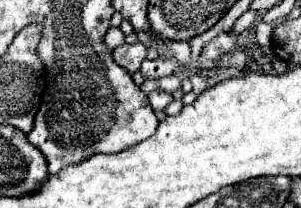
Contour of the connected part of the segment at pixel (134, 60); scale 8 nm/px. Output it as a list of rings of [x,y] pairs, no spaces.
[[[123,43],[119,47],[115,47],[113,51],[113,59],[117,65],[121,65],[129,75],[133,75],[135,71],[139,71],[141,67],[141,61],[145,59],[147,55],[147,49],[143,43]]]

